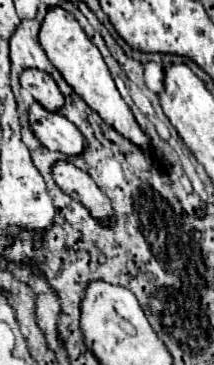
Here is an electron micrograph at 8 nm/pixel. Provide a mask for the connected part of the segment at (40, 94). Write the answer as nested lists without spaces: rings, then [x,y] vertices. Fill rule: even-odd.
[[[28,68],[20,76],[20,86],[24,90],[30,90],[34,100],[38,100],[50,112],[60,110],[62,104],[64,104],[64,96],[62,96],[62,92],[58,90],[56,82],[52,80],[52,76],[48,72]]]

